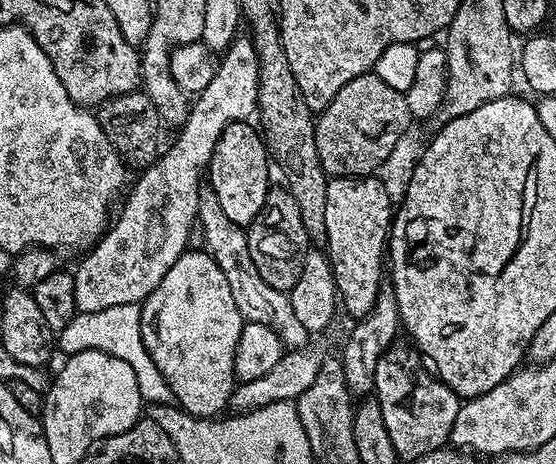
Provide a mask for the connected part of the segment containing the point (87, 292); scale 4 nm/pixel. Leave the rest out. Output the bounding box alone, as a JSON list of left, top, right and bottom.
[72,37,259,314]

